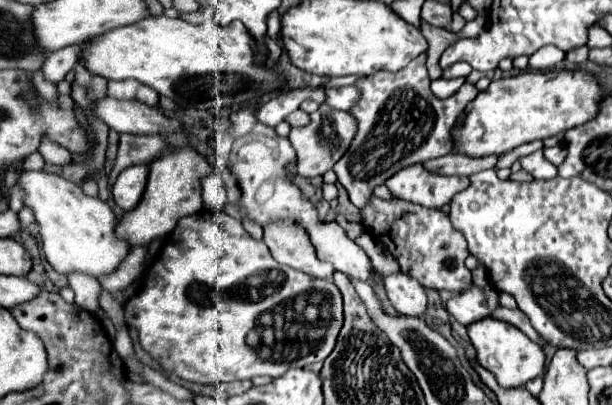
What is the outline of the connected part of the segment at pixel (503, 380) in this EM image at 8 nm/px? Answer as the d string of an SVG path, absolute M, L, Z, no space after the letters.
M485 318L485 320L469 324L467 332L469 332L471 344L477 352L477 362L485 370L495 374L497 382L503 388L525 386L529 380L543 374L543 370L545 370L545 352L543 352L543 348L539 348L535 342L531 342L519 328L515 328L515 326L511 326L503 320Z

